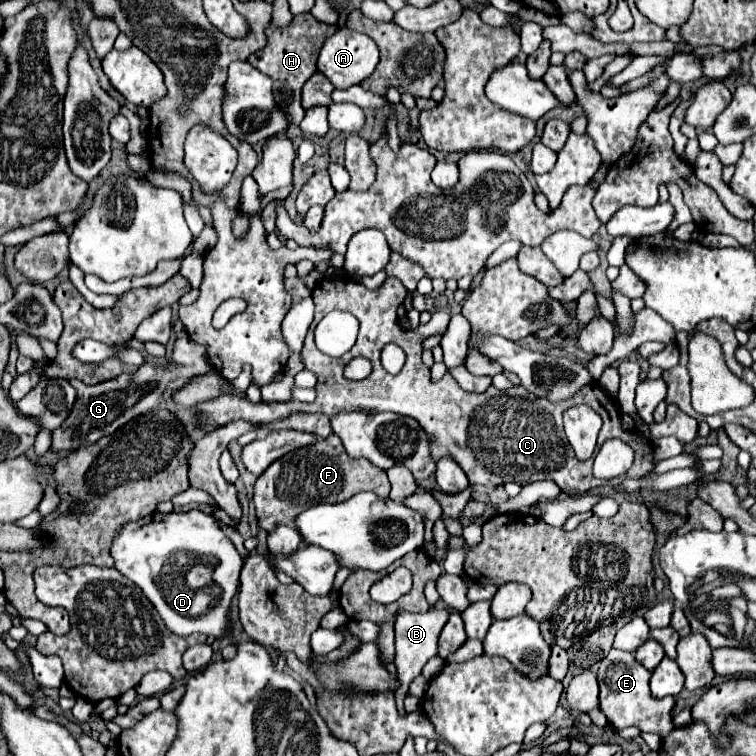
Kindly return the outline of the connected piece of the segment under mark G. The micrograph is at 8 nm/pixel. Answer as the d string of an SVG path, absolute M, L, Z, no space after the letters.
M188 337L176 339L170 363L174 365L172 369L166 369L162 365L154 365L154 363L144 363L134 373L126 373L126 375L120 375L120 377L110 379L106 383L98 383L98 385L86 385L78 379L72 379L70 383L76 389L78 397L76 397L72 415L68 415L68 419L56 431L52 431L50 449L58 453L58 451L76 451L78 447L92 445L98 439L112 435L118 427L126 425L130 419L144 417L144 415L156 411L174 391L182 389L194 377L216 371L208 363L208 353L204 351L204 347L196 345Z

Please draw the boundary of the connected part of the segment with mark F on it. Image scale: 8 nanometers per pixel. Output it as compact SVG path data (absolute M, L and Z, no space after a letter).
M338 435L318 439L316 443L290 451L274 461L254 483L256 517L262 529L272 531L278 523L292 527L292 519L316 503L342 503L360 491L374 491L388 497L390 483L386 471L372 465L368 459L352 459L346 455Z

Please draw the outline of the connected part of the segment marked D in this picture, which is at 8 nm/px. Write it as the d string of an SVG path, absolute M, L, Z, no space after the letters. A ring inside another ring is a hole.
M192 509L188 513L152 513L140 521L128 521L114 537L110 555L114 559L114 567L132 583L136 583L150 603L158 609L166 627L180 637L188 637L192 633L204 633L222 637L230 633L230 601L238 591L238 577L242 569L242 557L232 545L232 541L218 527L214 517ZM192 557L198 557L198 563L192 563Z

